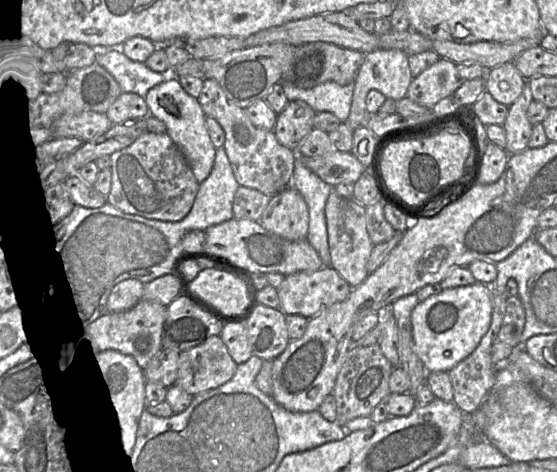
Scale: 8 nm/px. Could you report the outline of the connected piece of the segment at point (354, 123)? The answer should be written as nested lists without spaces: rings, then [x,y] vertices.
[[[376,49],[364,54],[363,61],[353,82],[351,109],[345,123],[355,130],[365,124],[369,116],[366,111],[365,99],[370,90],[378,90],[386,98],[398,101],[407,94],[408,87],[413,79],[410,71],[408,55],[399,49]]]

